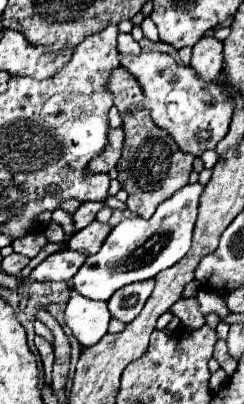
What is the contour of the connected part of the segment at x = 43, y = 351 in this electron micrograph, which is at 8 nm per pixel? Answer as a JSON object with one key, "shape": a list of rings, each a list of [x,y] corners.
{"shape":[[[35,337],[35,347],[41,355],[41,361],[43,361],[43,369],[45,369],[45,381],[47,385],[51,383],[51,367],[53,367],[53,347],[51,343],[45,339],[45,337]]]}

